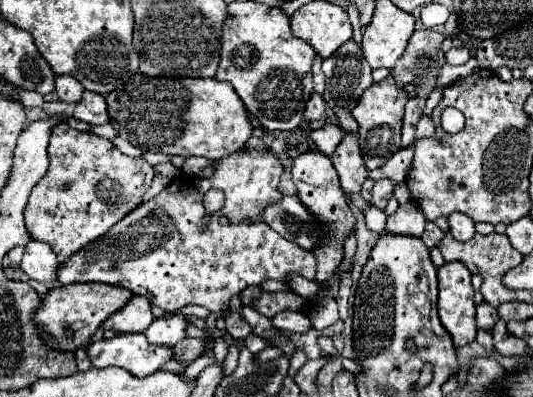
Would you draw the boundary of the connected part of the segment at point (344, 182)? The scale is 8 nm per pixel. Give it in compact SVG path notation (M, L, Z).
M345 135L345 139L339 143L335 153L331 155L333 165L339 173L341 187L347 195L359 195L361 185L367 179L367 167L359 151L357 135Z

